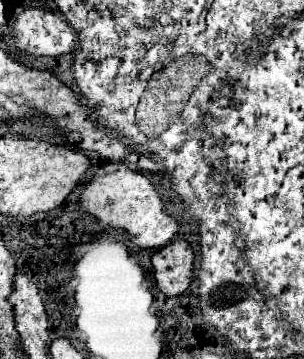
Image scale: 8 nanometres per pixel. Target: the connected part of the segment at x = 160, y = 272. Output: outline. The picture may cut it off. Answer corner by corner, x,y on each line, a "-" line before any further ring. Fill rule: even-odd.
171,241
151,257
157,287
167,295
181,295
193,279
195,253
187,241

